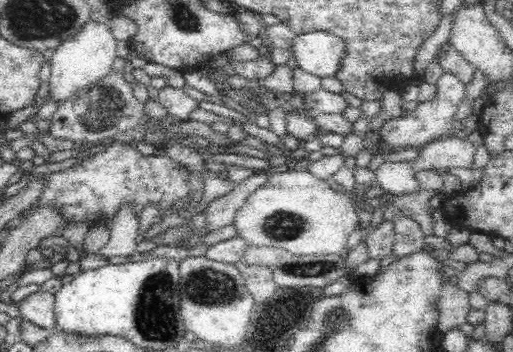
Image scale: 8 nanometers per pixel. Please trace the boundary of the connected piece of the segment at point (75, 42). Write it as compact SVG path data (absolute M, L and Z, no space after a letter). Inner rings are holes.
M90 19L71 39L64 40L59 47L49 55L52 61L52 74L48 85L50 98L56 101L72 100L80 91L103 79L113 70L112 65L117 58L117 41L112 39L112 33L106 25Z

